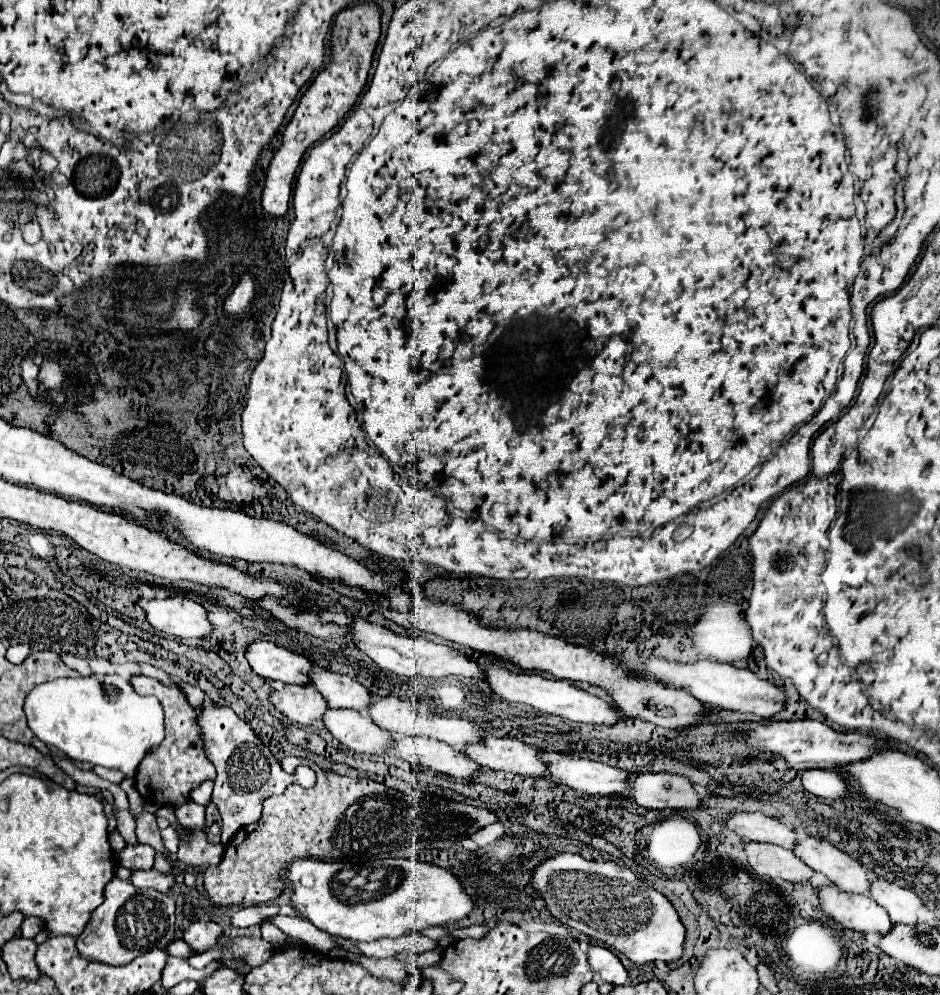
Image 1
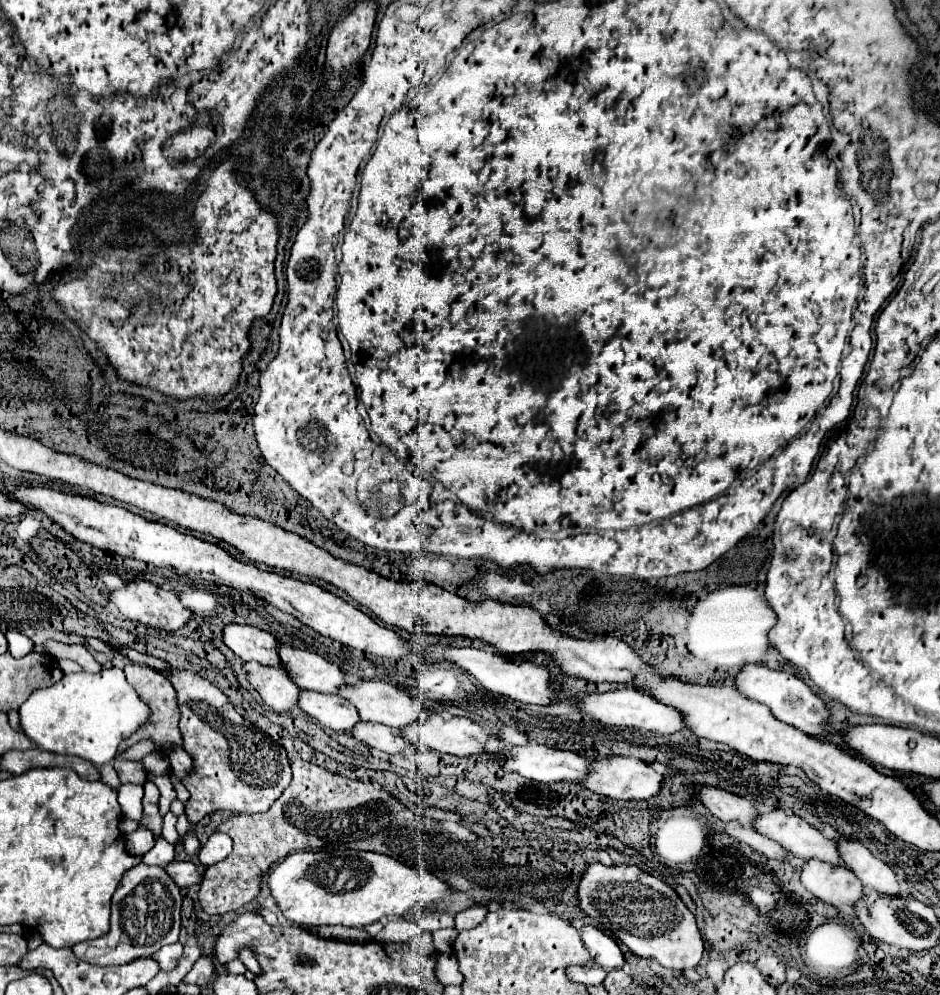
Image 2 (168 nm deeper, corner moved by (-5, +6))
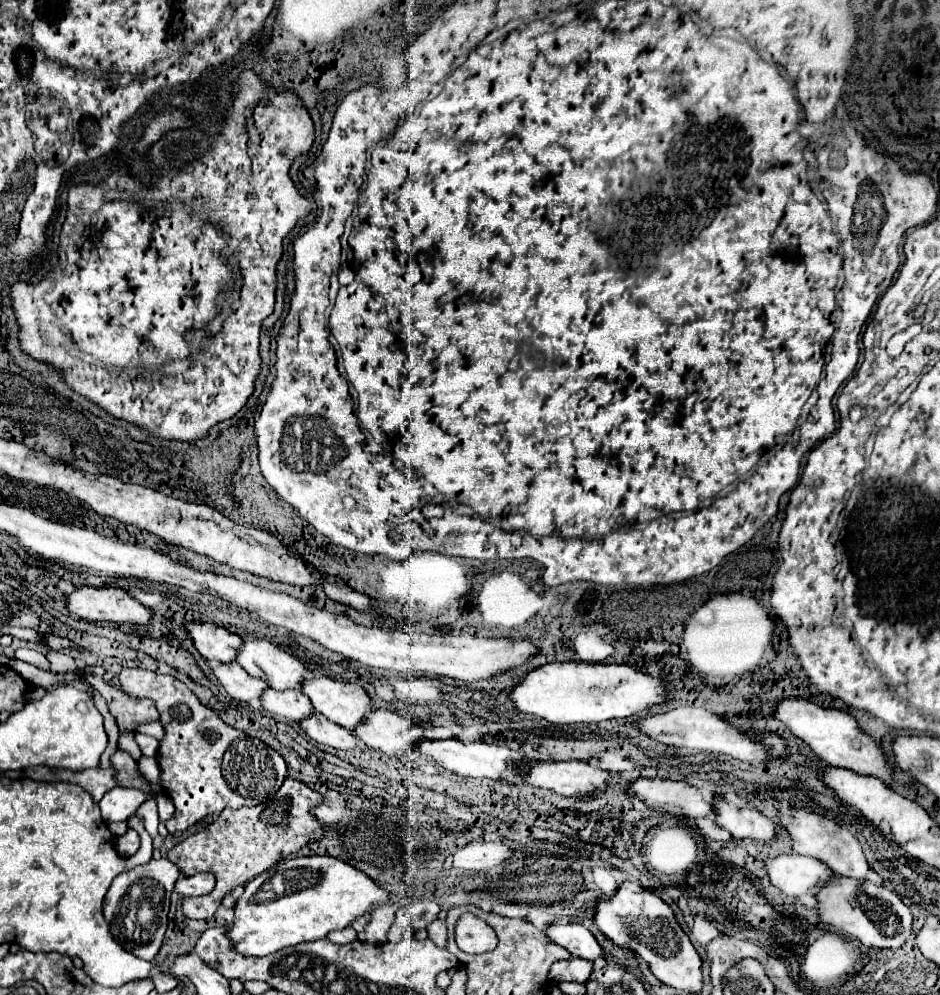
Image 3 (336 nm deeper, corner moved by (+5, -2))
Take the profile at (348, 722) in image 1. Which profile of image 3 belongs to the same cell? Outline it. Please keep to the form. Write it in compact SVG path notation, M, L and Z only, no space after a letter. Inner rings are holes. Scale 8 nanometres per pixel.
M266 688L260 696L264 710L268 710L274 716L298 722L304 714L312 712L312 704L300 690L274 690Z

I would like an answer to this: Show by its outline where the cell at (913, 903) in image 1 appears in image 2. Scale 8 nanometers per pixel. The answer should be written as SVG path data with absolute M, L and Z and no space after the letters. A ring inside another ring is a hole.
M842 836L838 848L842 854L842 862L858 876L864 888L878 894L900 896L900 884L894 872L882 860L874 858L866 846L848 836Z

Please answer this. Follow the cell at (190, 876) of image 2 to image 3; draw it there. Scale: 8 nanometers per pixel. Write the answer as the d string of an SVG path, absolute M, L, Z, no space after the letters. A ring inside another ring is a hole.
M196 874L184 876L176 882L176 892L180 896L204 896L214 888L214 874Z

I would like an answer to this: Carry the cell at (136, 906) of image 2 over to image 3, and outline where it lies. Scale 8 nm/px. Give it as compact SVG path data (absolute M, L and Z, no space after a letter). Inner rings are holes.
M160 858L136 866L128 872L122 872L112 882L104 898L104 918L110 924L112 936L116 936L116 940L120 942L120 946L124 946L124 950L132 952L142 960L154 960L168 926L170 894L178 878L180 870L176 870L176 866L168 858Z

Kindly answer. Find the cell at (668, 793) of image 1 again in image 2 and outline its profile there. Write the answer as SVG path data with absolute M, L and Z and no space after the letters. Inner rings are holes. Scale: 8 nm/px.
M612 756L606 760L594 760L590 764L590 774L582 782L586 788L592 792L598 792L602 796L614 798L614 800L650 800L658 796L664 784L664 776L654 772L654 768L638 758L622 758L622 756Z

